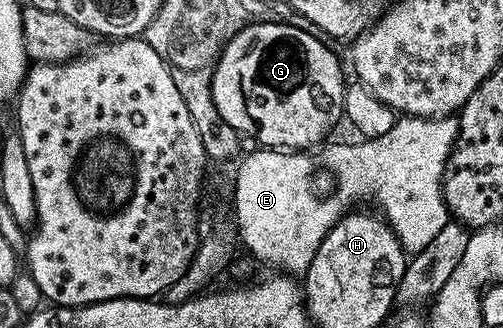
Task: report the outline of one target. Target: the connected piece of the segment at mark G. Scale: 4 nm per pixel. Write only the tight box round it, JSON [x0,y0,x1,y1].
[210,23,348,149]

